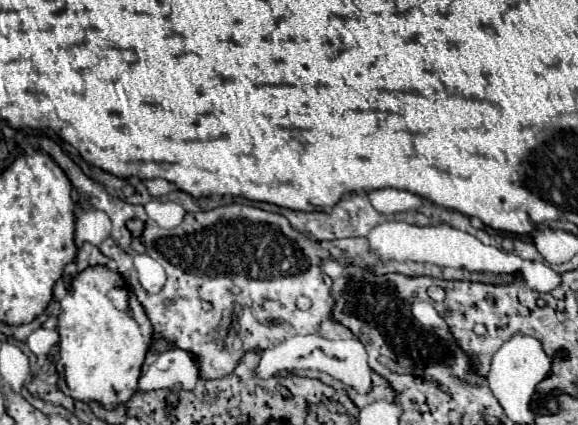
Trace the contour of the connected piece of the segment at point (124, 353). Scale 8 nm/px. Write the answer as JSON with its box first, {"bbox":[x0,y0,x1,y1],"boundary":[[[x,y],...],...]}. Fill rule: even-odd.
{"bbox":[57,267,153,409],"boundary":[[[107,267],[81,271],[61,299],[57,331],[63,379],[75,401],[95,401],[105,409],[115,409],[137,391],[153,329],[137,297],[127,289],[117,271]]]}

